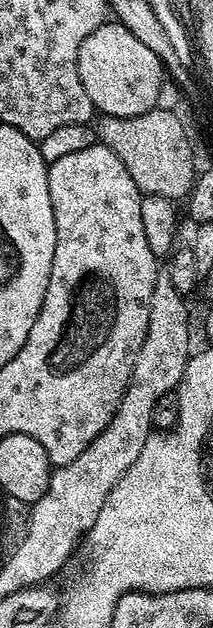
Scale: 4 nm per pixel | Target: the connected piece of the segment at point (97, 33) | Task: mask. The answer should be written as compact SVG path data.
M119 22L101 24L83 38L77 69L83 90L87 90L87 98L91 98L94 109L101 116L131 118L157 107L163 79L161 59Z

